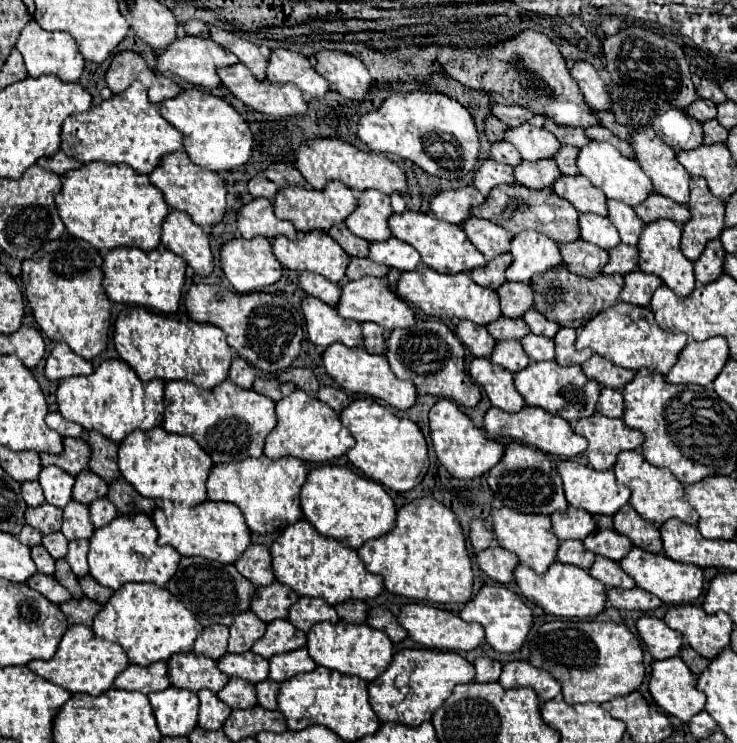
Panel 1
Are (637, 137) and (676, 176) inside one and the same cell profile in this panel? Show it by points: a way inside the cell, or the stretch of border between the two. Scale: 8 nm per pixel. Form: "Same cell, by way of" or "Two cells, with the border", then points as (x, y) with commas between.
Same cell, by way of (662, 172)

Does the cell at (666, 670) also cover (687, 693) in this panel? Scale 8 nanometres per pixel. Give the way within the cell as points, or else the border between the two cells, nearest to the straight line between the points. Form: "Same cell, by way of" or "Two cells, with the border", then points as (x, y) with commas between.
Same cell, by way of (675, 686)

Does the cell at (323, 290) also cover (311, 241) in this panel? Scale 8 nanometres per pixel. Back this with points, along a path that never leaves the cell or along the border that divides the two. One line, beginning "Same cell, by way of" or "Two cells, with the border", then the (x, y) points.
Two cells, with the border (299, 273), (305, 271), (315, 272), (316, 274), (321, 274), (322, 276), (325, 276), (328, 280), (330, 280), (330, 282), (339, 283)

